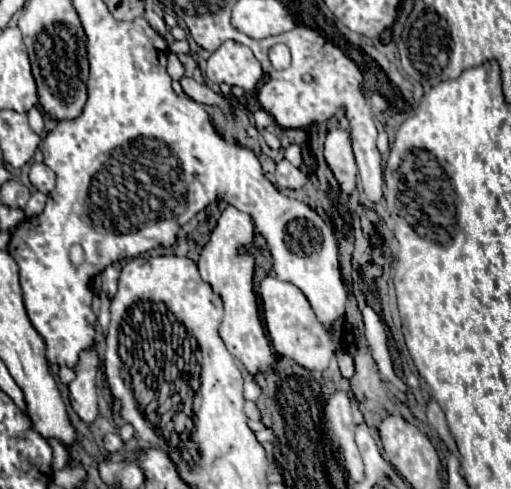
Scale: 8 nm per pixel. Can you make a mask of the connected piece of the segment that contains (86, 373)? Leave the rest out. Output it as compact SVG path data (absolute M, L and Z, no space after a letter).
M94 349L84 351L78 367L76 379L68 385L70 387L70 405L74 413L86 423L92 425L98 417L98 403L96 403L96 369L98 369L98 355Z

